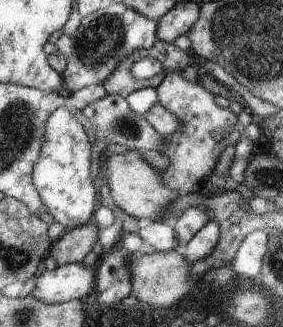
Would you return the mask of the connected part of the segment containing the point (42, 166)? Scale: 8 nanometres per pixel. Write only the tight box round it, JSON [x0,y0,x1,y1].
[32,107,100,229]

